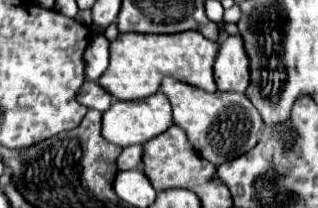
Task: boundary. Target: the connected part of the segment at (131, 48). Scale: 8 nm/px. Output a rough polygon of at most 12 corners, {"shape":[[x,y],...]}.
{"shape":[[197,31],[121,33],[99,83],[115,99],[163,77],[217,91],[219,43]]}

